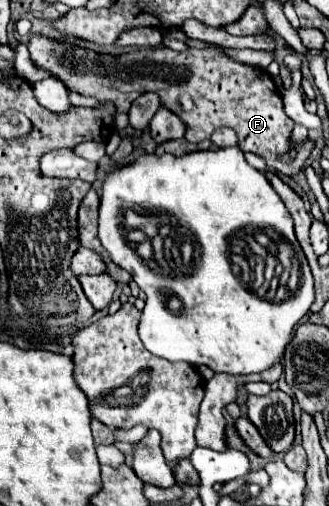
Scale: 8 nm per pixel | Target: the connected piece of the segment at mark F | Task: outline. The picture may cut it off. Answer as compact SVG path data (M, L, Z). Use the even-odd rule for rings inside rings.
M33 36L29 42L29 52L31 60L37 66L49 70L67 88L93 96L99 102L111 100L117 106L117 112L129 112L131 102L137 96L145 92L157 92L161 104L165 104L171 112L179 114L179 118L183 118L183 122L187 124L185 138L189 142L201 142L205 138L211 138L213 130L229 126L237 132L239 148L243 152L255 152L263 156L269 168L279 170L287 176L293 176L303 170L305 160L309 158L309 152L313 148L313 142L307 140L305 144L299 144L295 148L297 154L291 162L281 160L281 156L291 150L289 136L295 122L285 114L277 84L265 70L239 64L215 48L189 48L187 52L175 52L171 48L159 46L135 50L123 56L109 56L61 44L45 36ZM183 94L191 96L191 110L185 110L181 106L179 96Z

